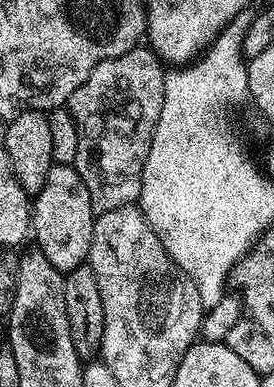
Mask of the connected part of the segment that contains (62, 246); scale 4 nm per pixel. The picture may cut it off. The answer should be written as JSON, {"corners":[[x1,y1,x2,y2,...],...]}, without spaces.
{"corners":[[53,165,48,171,44,187,32,201,32,237,36,248,63,275,87,264,94,230,94,204,84,179,71,165]]}

